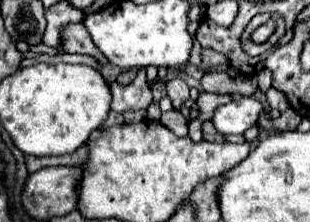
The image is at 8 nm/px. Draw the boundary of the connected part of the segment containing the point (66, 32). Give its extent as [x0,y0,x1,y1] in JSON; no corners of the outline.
[61,23,109,65]

